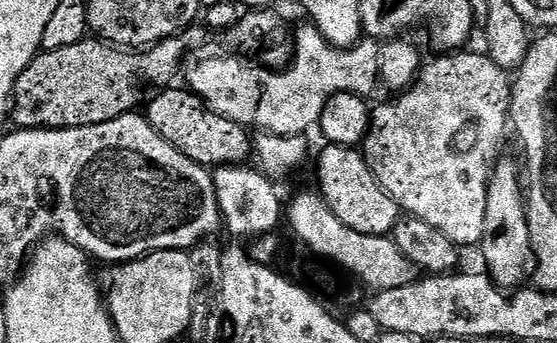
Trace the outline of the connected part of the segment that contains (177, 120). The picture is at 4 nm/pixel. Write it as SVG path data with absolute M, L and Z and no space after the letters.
M165 87L148 101L143 109L146 121L175 147L175 151L183 151L187 159L206 167L224 167L226 165L239 165L248 162L249 133L244 125L235 123L223 115L207 108L204 101L188 88L173 89Z

